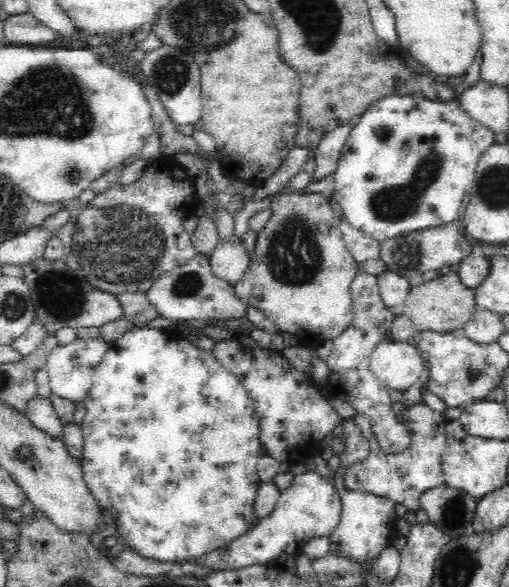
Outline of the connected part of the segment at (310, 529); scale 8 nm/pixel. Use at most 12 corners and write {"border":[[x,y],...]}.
{"border":[[306,471],[251,531],[196,565],[260,566],[338,526],[332,479]]}

